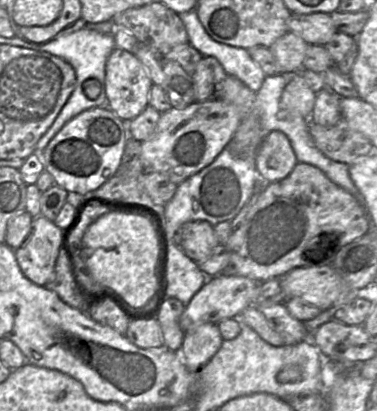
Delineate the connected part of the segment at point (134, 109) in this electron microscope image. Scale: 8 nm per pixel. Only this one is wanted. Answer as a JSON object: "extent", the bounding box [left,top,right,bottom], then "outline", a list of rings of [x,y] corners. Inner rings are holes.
{"extent":[105,48,153,120],"outline":[[[115,48],[105,68],[106,98],[116,116],[133,120],[149,105],[153,82],[135,54]]]}

